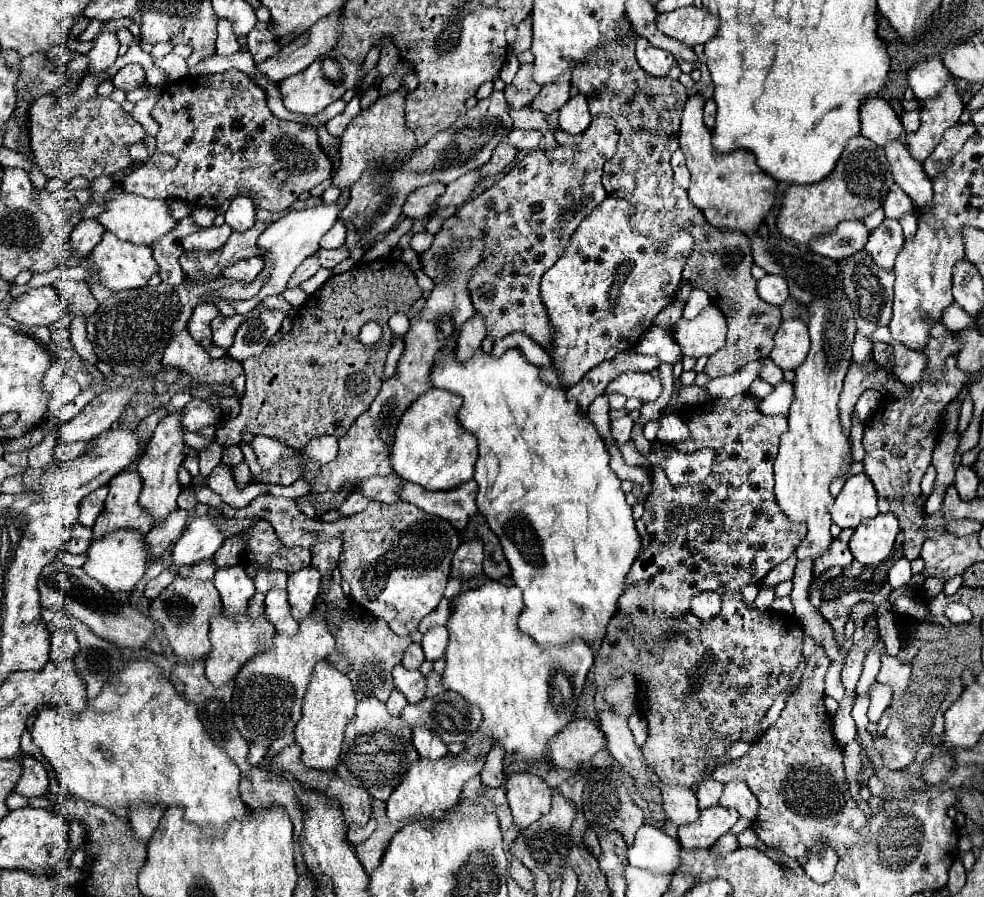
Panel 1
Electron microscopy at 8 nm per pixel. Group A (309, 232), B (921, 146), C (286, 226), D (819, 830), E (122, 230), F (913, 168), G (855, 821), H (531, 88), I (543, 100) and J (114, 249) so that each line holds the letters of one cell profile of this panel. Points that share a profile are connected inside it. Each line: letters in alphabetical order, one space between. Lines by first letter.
A C
B
D G
E
F
H
I
J

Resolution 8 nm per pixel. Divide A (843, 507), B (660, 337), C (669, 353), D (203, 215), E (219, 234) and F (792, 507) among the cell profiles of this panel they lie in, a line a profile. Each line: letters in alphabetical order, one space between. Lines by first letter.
A
B C
D
E
F

